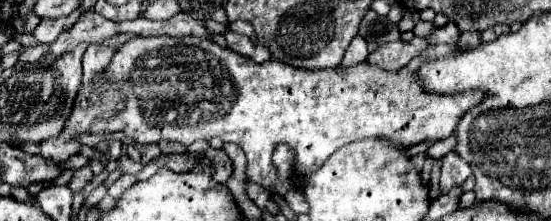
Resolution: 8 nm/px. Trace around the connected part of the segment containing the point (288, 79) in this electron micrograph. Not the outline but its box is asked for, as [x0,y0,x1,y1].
[90,37,486,191]

